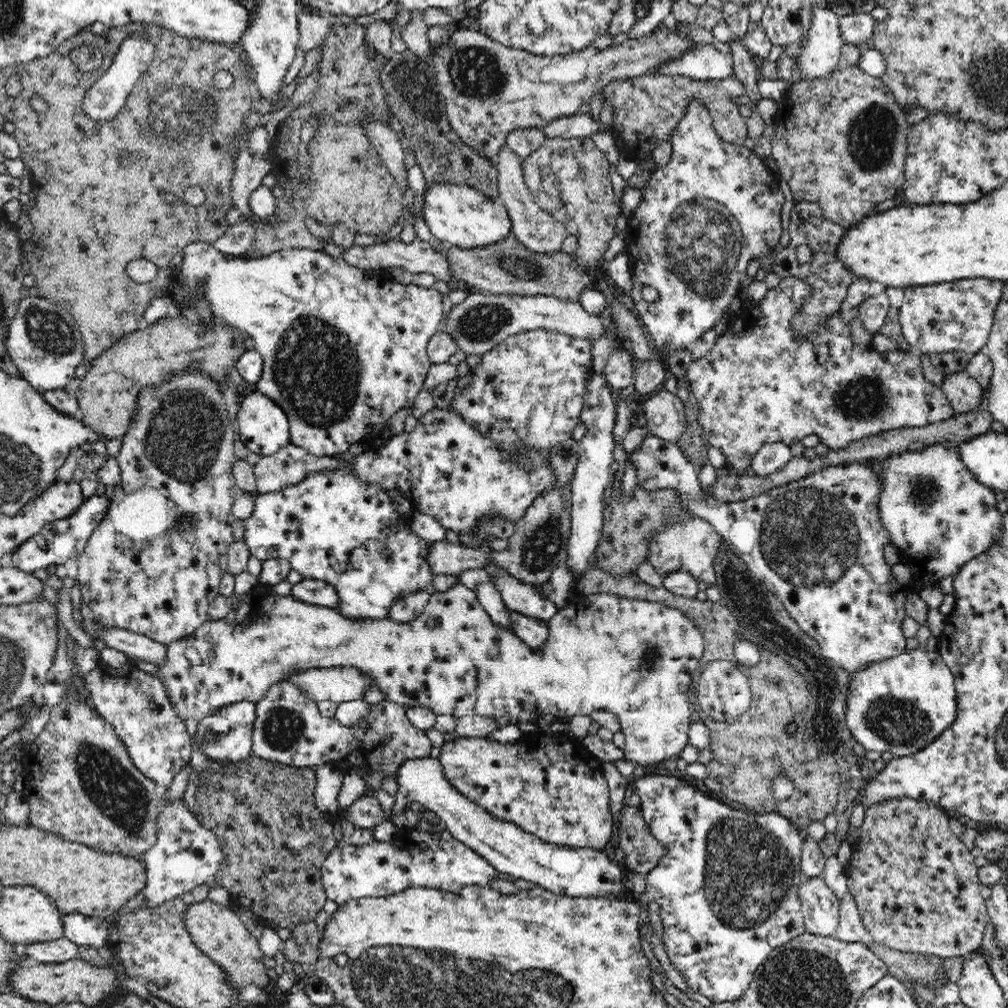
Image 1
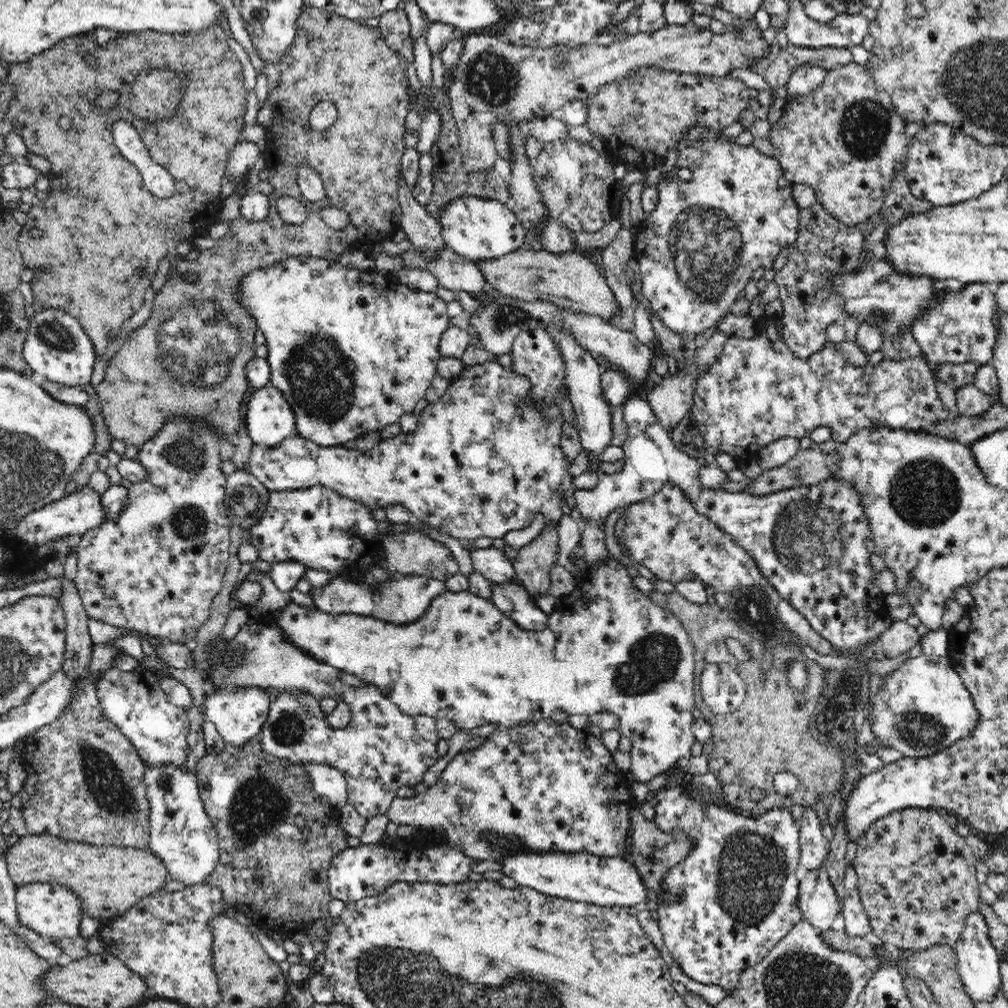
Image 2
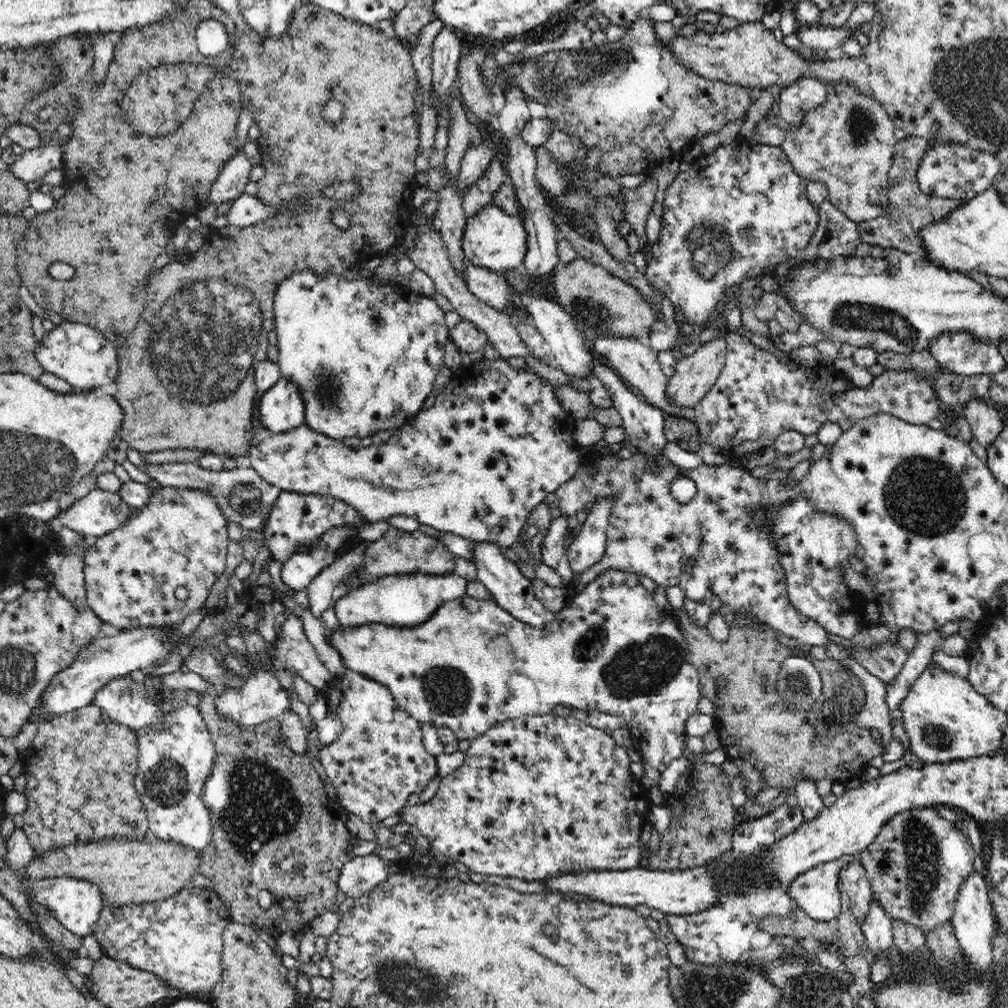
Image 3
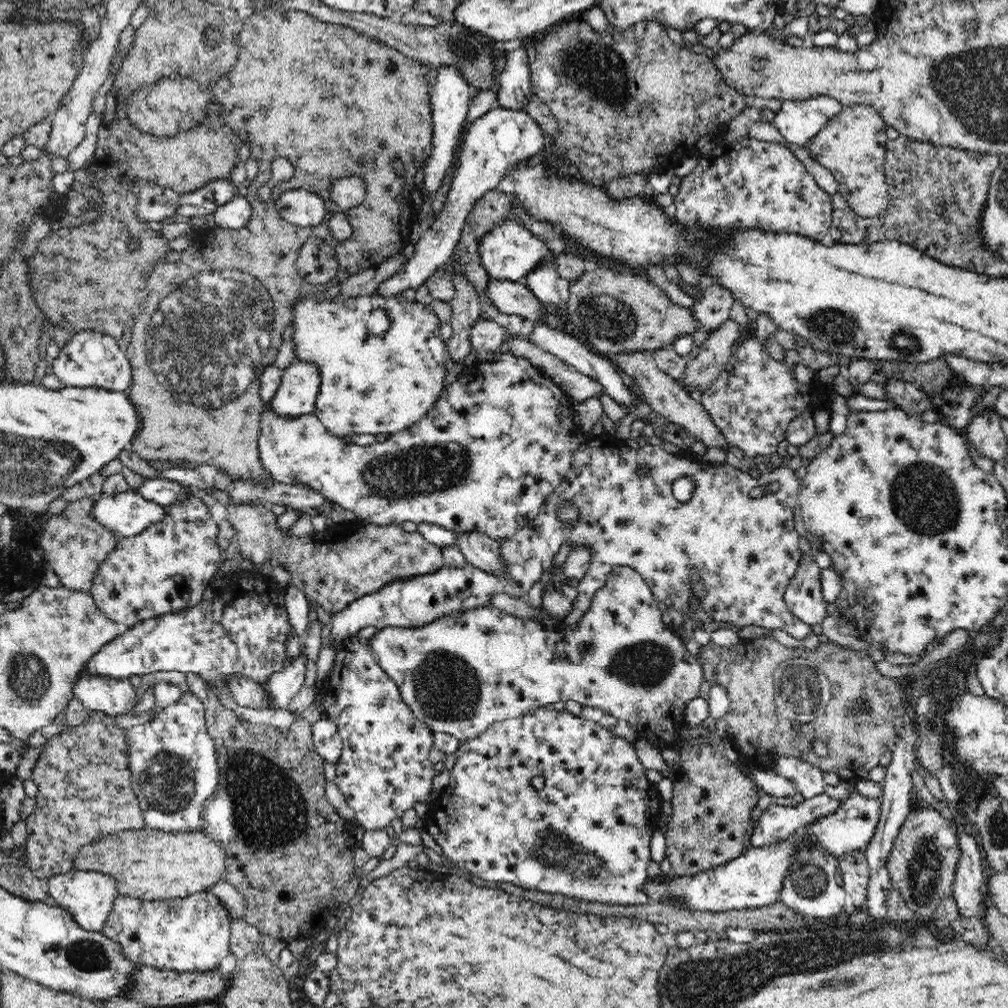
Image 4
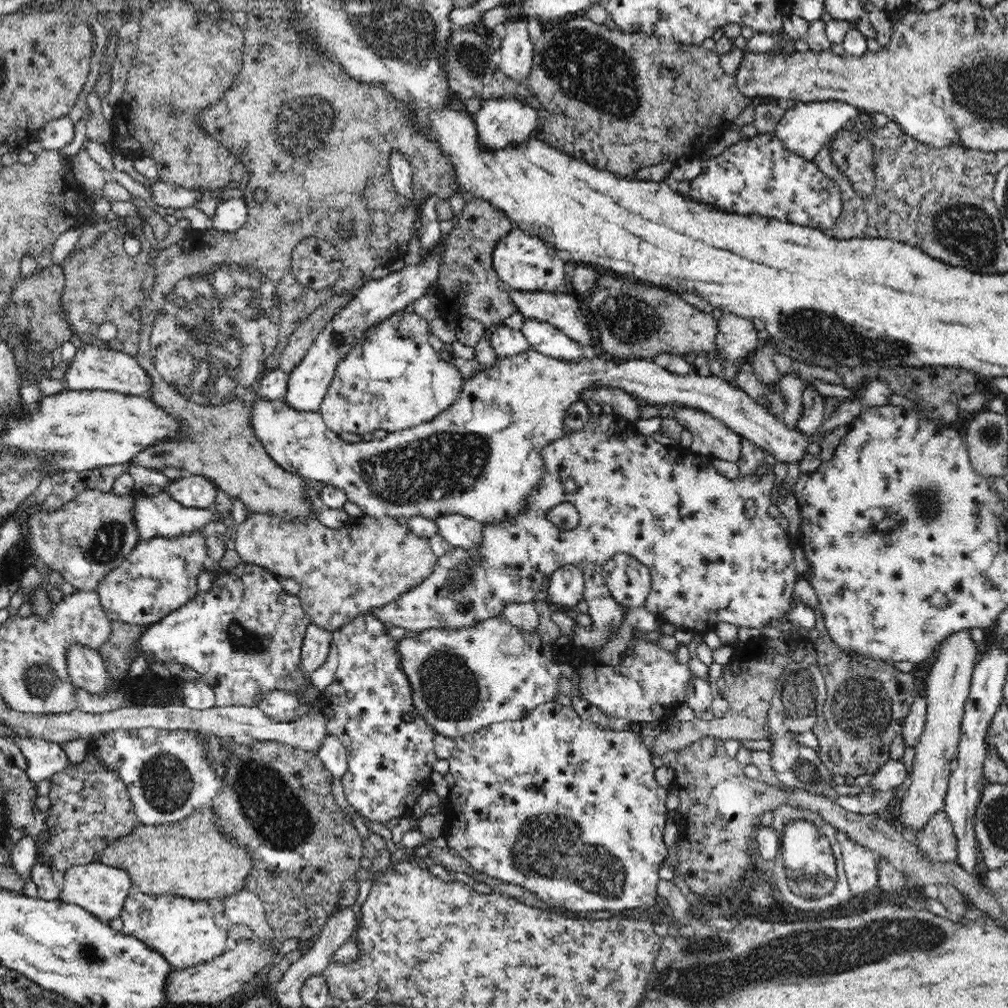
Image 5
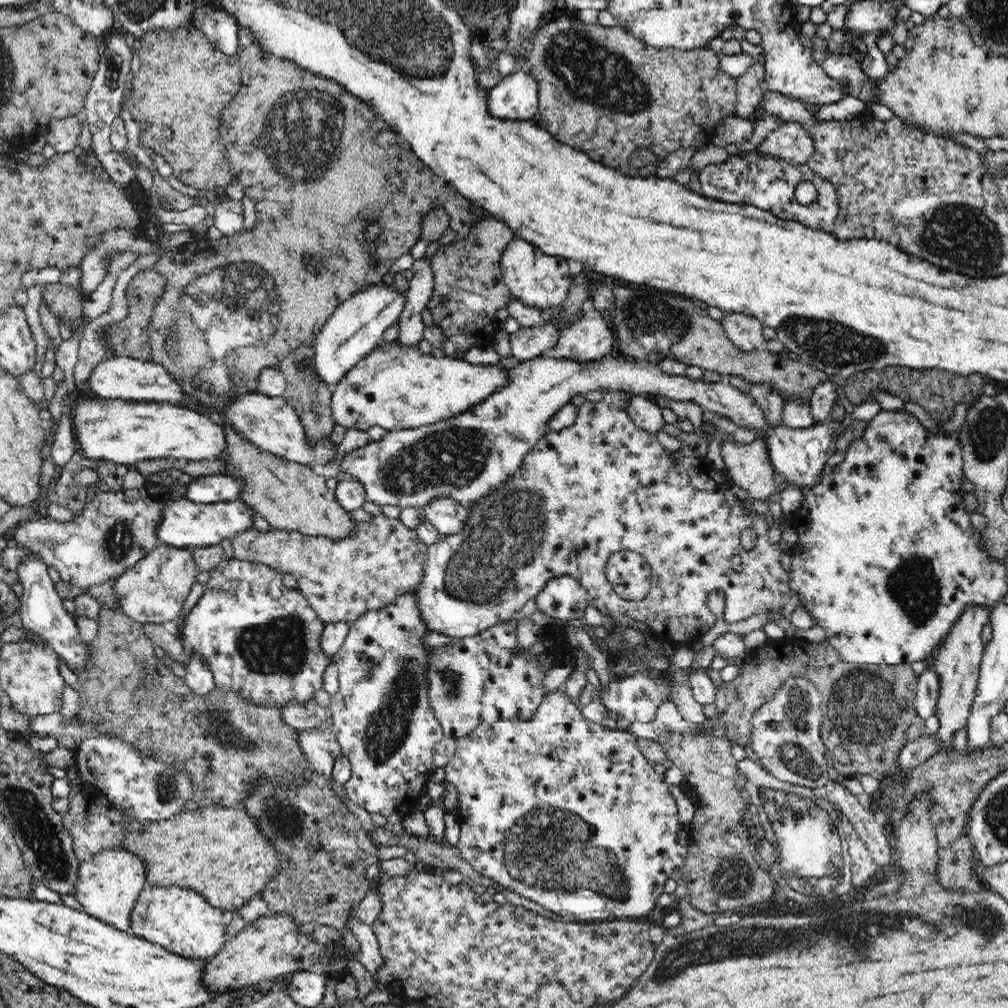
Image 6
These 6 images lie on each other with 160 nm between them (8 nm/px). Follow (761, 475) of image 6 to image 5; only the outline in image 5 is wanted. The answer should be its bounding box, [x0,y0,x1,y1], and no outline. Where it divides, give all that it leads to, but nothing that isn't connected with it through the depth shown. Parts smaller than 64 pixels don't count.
[673,407,742,462]

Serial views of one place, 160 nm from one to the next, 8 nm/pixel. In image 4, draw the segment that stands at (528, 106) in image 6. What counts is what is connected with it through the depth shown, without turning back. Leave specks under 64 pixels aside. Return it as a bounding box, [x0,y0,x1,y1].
[375,107,544,297]

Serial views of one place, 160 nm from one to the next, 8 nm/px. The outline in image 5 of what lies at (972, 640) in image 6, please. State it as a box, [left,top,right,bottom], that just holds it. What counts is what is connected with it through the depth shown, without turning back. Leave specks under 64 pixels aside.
[896,629,978,836]

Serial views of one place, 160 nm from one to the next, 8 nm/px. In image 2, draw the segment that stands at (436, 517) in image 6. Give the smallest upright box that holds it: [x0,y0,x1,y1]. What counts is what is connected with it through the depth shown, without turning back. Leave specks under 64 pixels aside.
[491,580,548,630]

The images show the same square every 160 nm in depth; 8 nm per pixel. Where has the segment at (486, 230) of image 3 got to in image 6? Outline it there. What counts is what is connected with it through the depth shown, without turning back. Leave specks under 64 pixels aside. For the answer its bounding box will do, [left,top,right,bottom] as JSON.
[500,238,572,312]

